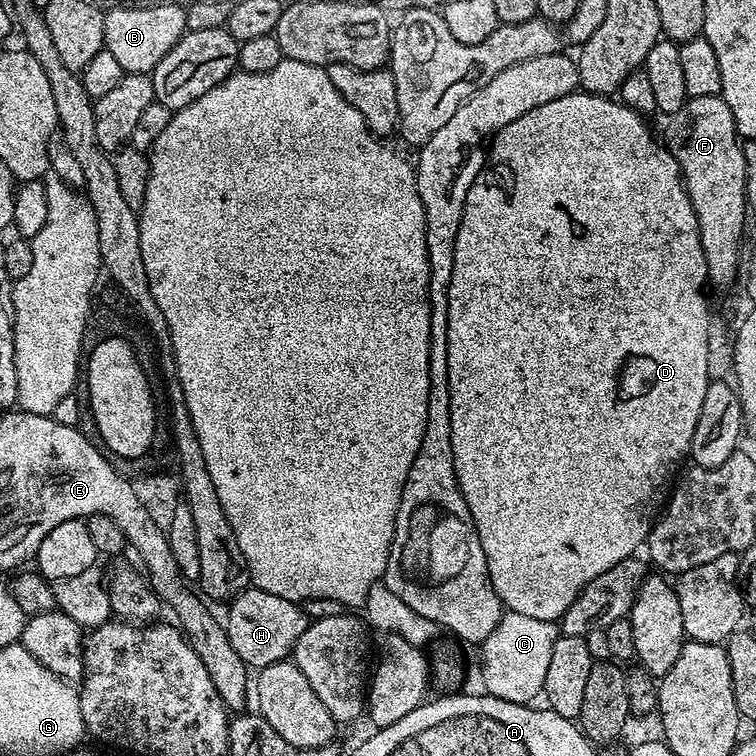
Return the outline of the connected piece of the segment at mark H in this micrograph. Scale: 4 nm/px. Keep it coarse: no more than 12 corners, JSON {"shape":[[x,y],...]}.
{"shape":[[249,586],[227,605],[234,654],[259,670],[296,651],[310,617]]}

